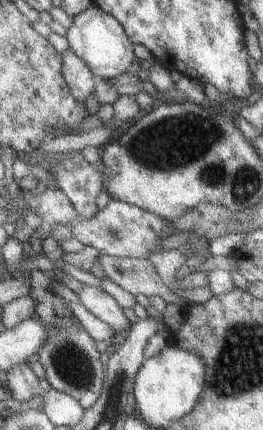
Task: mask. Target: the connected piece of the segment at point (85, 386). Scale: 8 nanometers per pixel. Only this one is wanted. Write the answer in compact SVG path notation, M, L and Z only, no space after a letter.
M53 269L49 271L32 270L29 273L29 291L27 295L35 301L35 307L33 307L33 313L29 315L31 319L39 319L41 323L45 323L49 327L49 333L47 333L47 339L45 343L41 345L41 349L35 353L34 359L39 361L41 367L45 373L45 379L49 386L55 391L60 391L72 397L79 403L79 405L85 410L87 407L92 406L97 396L100 394L101 384L104 375L104 357L95 349L95 341L87 335L87 332L83 330L79 325L77 319L71 314L71 311L67 311L67 307L63 305L65 301L59 296L54 295L51 291L55 285L61 285L57 282L58 275L66 274L62 269Z

